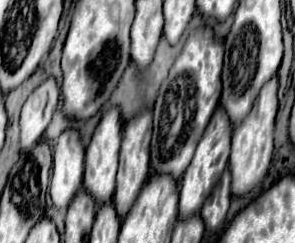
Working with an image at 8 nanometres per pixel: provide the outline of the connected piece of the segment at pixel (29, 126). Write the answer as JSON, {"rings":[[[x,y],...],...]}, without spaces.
{"rings":[[[54,79],[44,81],[24,103],[22,107],[22,115],[20,115],[20,147],[24,151],[32,149],[38,139],[42,137],[44,129],[48,127],[52,113],[54,113],[54,105],[58,103],[58,87],[54,83]]]}

